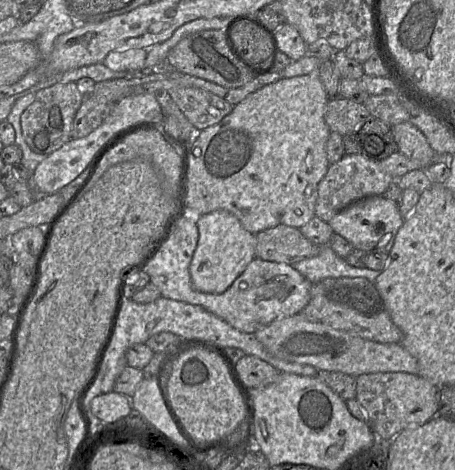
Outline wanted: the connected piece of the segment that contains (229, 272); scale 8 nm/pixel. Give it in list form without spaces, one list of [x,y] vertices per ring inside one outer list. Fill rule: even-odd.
[[[226,210],[203,214],[197,221],[199,241],[190,264],[193,287],[204,293],[222,294],[256,258],[256,235],[247,231],[240,220]]]

